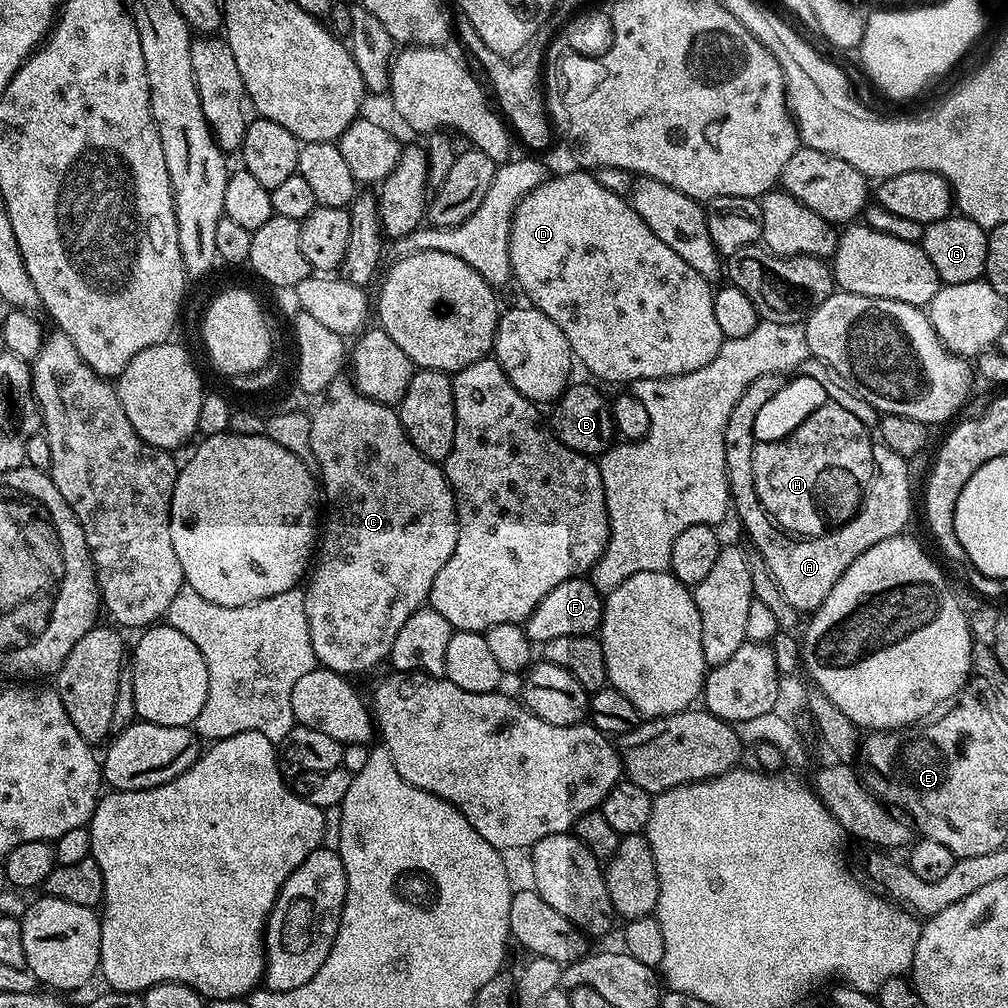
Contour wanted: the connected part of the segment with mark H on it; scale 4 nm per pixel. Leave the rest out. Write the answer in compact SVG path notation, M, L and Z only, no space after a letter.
M828 400L786 438L753 445L755 493L778 528L798 538L811 538L823 535L829 528L839 527L856 514L875 475L875 445L867 428L865 421L846 410L841 401Z

